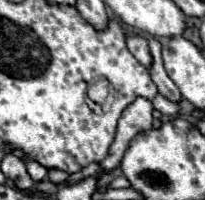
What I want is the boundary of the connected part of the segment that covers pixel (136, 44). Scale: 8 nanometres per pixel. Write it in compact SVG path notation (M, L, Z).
M132 35L132 37L126 39L126 45L128 45L130 53L138 59L138 63L142 63L146 69L150 69L152 57L150 57L150 51L148 51L148 41L140 35Z

